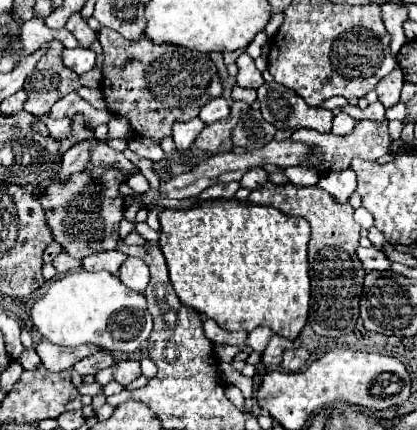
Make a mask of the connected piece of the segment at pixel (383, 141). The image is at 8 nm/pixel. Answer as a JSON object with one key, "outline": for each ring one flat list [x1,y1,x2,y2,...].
{"outline":[[385,119,385,121,357,121,355,129,353,129,349,135,345,135,345,137,337,137,337,135,333,135,333,133,317,133,317,131,313,131,313,129,297,129,297,131,293,133,291,141,305,141,305,143,309,143,309,145,317,145,317,147,323,151,325,171,321,169,321,173,327,173,327,171,343,171,343,169,349,167,349,163,351,163,353,157,363,157,363,159,369,159,369,161,377,161,381,155,389,153,391,137,389,137,387,123,389,123,387,119]]}

